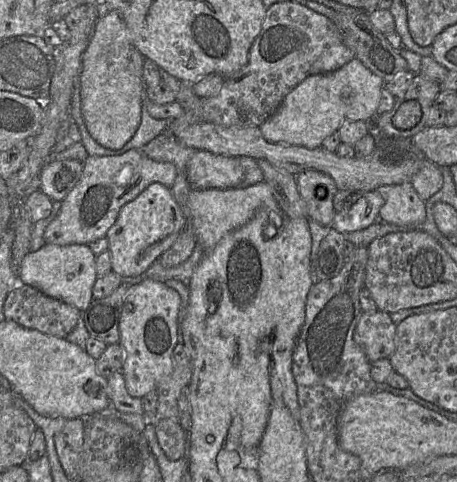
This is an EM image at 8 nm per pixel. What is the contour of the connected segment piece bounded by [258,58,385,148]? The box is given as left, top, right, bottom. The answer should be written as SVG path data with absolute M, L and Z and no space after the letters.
M357 58L341 68L306 77L282 100L275 112L258 127L271 143L317 148L346 121L370 121L377 114L385 81Z

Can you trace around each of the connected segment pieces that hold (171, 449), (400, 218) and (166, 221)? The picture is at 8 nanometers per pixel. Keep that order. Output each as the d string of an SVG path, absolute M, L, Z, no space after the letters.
M171 418L156 420L155 432L159 445L169 460L177 461L185 456L187 432L178 420Z
M410 182L388 184L376 189L383 197L384 204L379 210L379 220L401 227L419 228L426 219L425 202L419 197Z
M159 183L150 184L120 209L106 233L112 271L122 279L140 277L174 243L183 223L182 209L170 189Z

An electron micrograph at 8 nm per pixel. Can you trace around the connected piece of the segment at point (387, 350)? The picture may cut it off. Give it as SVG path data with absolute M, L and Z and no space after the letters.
M363 312L353 332L354 341L363 349L370 362L389 359L395 350L396 325L386 312Z

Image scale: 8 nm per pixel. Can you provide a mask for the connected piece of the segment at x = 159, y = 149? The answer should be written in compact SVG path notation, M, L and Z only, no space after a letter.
M169 132L157 135L143 146L142 151L155 161L170 162L185 173L188 160L196 149L178 143Z

